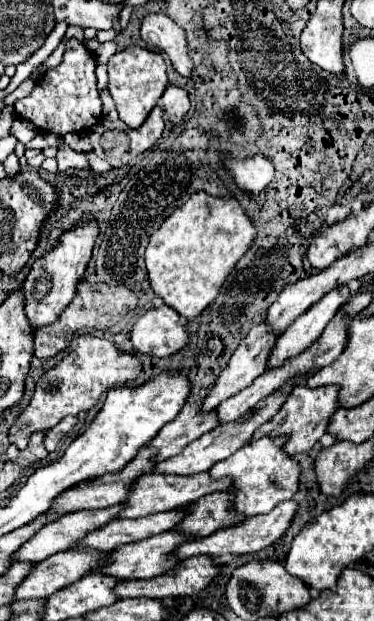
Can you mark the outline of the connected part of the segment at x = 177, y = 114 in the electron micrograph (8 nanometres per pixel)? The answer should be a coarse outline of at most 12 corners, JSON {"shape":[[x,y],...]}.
{"shape":[[168,86],[162,104],[168,120],[180,124],[190,108],[188,92]]}

